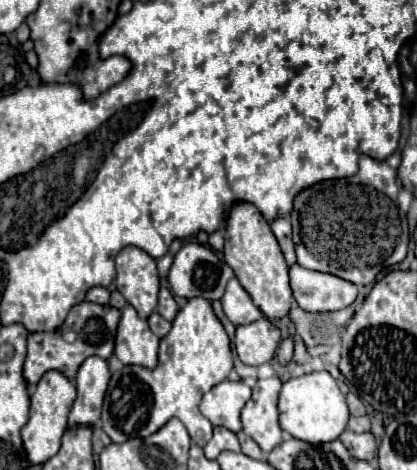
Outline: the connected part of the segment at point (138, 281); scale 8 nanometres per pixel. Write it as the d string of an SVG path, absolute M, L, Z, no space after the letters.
M125 247L117 257L115 285L131 303L141 319L147 319L157 307L159 275L155 259L137 247Z

